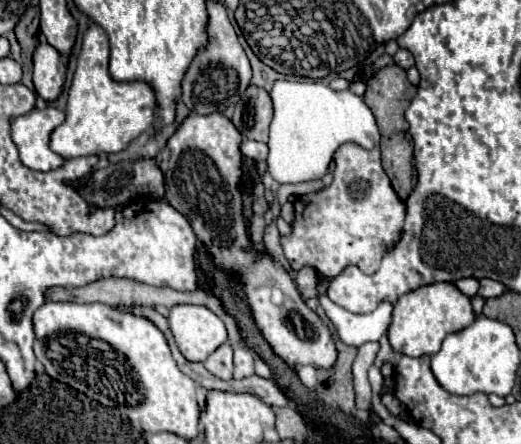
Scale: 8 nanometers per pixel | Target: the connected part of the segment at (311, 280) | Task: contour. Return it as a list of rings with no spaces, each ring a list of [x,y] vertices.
[[[301,267],[297,273],[297,287],[303,293],[303,297],[315,297],[317,295],[317,273],[311,267]]]

